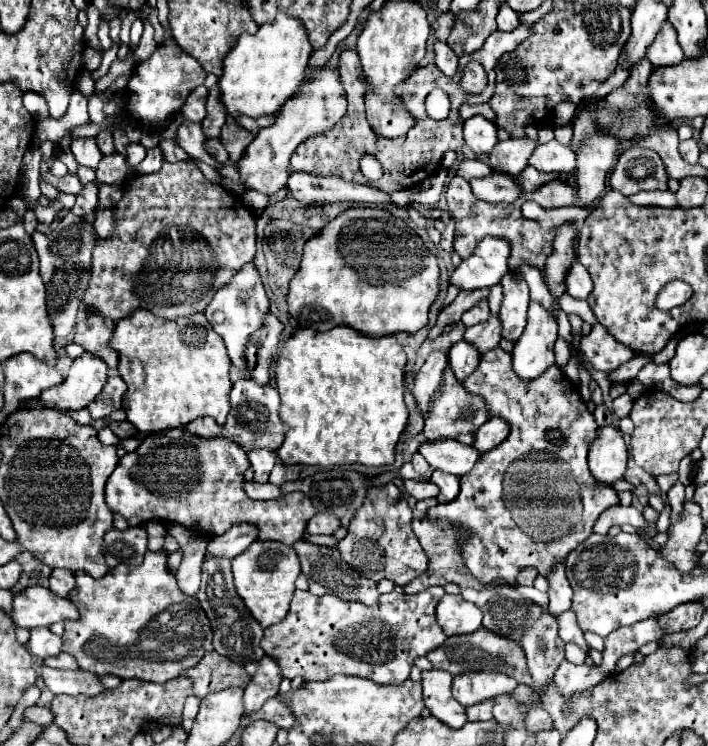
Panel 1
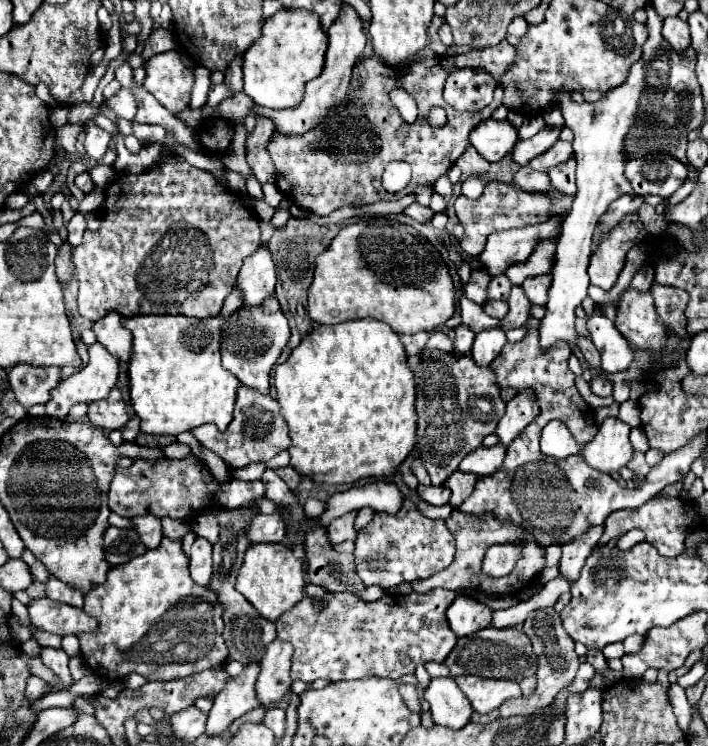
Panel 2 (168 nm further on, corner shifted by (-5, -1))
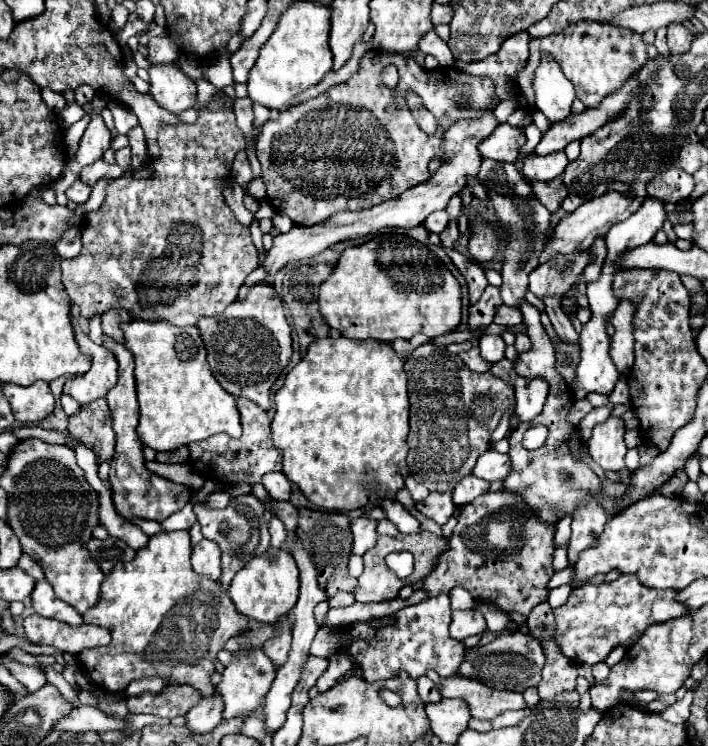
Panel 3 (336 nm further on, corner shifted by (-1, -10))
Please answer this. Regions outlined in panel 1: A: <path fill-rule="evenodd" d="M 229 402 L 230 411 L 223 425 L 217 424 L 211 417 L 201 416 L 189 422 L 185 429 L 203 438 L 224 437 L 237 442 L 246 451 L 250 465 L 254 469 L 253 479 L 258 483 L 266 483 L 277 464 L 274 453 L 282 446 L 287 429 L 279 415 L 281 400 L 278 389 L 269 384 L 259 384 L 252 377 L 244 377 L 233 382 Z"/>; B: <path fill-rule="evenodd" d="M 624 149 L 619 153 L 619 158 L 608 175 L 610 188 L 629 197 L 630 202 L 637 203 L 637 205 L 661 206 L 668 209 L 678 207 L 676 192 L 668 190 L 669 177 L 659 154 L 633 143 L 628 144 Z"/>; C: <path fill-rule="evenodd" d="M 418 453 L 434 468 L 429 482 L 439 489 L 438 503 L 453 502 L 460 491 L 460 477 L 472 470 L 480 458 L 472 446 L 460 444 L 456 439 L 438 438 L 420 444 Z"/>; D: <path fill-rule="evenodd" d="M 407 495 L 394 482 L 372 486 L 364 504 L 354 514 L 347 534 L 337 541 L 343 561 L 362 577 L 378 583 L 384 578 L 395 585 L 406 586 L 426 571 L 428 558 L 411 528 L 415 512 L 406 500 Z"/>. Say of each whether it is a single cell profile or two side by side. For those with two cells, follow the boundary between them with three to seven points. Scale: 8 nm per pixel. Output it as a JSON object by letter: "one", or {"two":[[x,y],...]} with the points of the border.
{"A":{"two":[[246,451],[252,447],[263,447],[274,451]]},"B":{"two":[[667,189],[641,189],[629,197]]},"C":{"two":[[434,470],[440,469],[458,476]]},"D":"one"}

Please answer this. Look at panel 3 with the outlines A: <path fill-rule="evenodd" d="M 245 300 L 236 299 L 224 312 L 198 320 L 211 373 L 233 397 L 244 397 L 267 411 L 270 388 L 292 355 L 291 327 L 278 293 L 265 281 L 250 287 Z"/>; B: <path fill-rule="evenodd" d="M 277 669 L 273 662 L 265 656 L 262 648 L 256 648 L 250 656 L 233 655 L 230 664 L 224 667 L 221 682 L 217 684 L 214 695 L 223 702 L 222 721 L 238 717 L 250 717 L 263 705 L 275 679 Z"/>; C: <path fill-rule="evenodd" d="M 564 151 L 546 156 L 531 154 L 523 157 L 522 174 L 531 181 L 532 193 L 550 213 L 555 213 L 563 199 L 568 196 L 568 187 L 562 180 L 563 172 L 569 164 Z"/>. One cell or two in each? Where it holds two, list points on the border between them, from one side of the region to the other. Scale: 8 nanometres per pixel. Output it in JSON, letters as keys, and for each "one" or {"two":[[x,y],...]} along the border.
{"A":"one","B":"one","C":{"two":[[561,177],[556,176],[552,179],[531,181]]}}

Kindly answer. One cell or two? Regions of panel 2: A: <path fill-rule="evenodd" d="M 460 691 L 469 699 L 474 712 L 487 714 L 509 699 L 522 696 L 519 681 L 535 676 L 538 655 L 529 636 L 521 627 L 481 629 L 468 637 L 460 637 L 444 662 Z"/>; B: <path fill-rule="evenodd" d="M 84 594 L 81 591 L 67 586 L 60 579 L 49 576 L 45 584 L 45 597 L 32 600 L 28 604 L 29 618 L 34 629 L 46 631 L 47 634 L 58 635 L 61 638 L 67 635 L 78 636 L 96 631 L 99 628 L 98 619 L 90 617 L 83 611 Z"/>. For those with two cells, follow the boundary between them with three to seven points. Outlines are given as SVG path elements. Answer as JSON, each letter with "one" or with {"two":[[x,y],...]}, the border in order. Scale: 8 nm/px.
{"A":{"two":[[454,678],[461,674],[478,674],[483,677],[507,678],[518,682]]},"B":{"two":[[45,596],[70,606],[82,608]]}}

